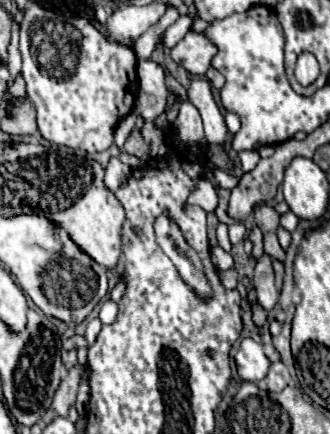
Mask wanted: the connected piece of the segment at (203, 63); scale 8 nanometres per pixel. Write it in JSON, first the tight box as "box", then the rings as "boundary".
{"box":[172,32,216,76],"boundary":[[[188,32],[172,48],[172,60],[196,76],[206,74],[214,54],[216,54],[216,46],[212,42],[208,42],[204,34],[196,34],[196,32]]]}

